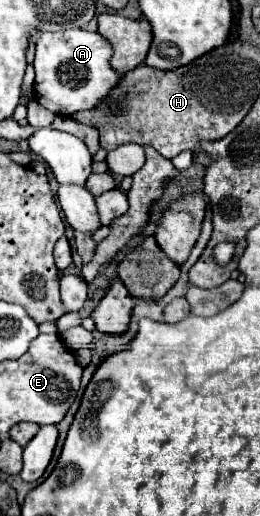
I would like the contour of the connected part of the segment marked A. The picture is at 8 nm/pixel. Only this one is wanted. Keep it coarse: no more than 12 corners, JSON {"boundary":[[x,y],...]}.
{"boundary":[[84,29],[42,33],[36,101],[70,117],[122,81],[112,45]]}

